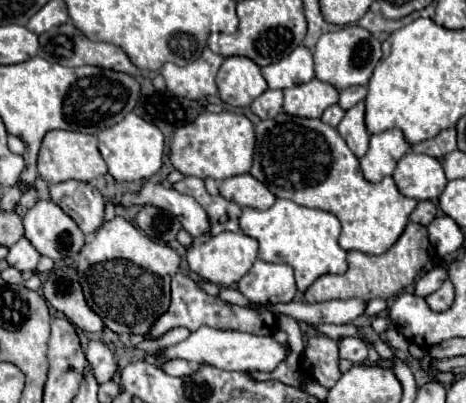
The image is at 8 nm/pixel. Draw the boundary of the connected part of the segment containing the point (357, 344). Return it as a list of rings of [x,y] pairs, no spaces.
[[[341,338],[339,354],[355,364],[363,364],[367,360],[367,344],[361,338]]]

